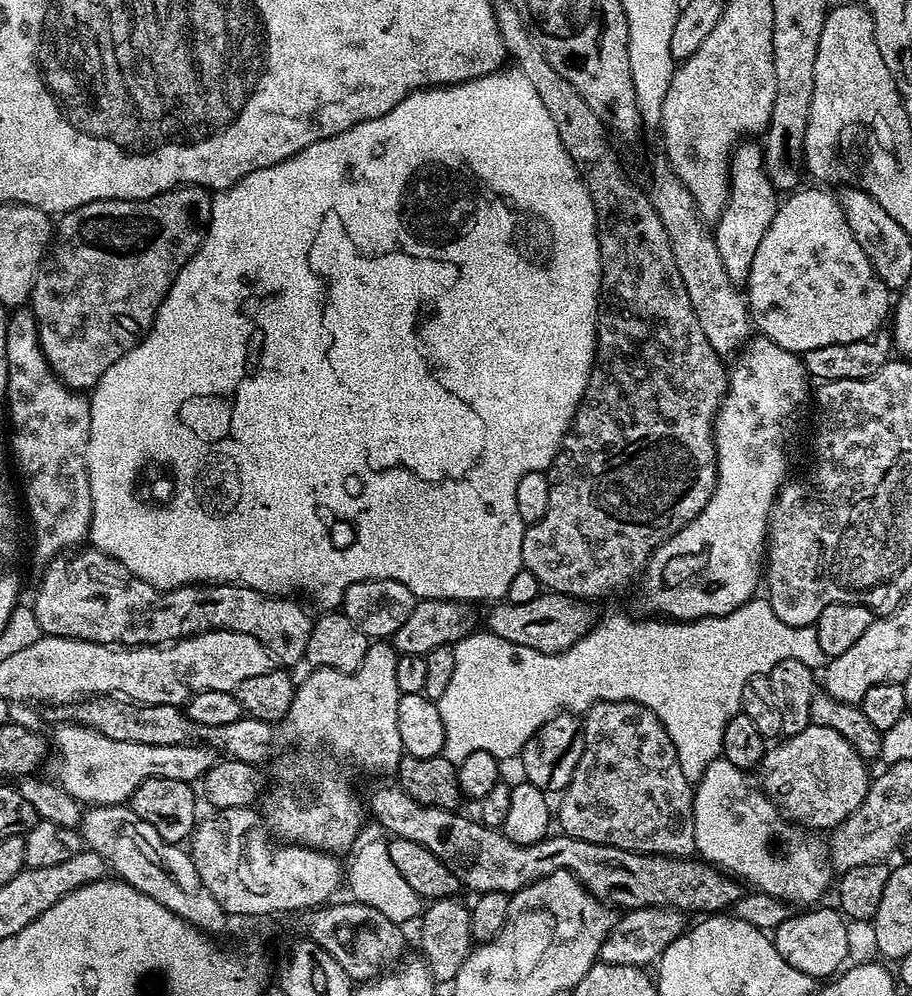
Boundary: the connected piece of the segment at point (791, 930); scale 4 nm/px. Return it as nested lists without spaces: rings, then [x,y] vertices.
[[[835,907],[815,910],[800,910],[790,914],[771,933],[772,945],[782,954],[782,958],[794,970],[817,978],[832,978],[845,967],[844,959],[848,956],[849,921]]]

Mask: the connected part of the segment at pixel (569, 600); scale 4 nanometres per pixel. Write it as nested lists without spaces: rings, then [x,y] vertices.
[[[545,591],[544,596],[536,596],[525,604],[504,604],[508,602],[496,602],[488,612],[488,628],[493,637],[497,640],[505,640],[511,644],[521,644],[538,650],[539,652],[565,652],[576,640],[579,640],[590,627],[588,621],[587,603],[581,602],[575,596],[564,596],[560,592]]]

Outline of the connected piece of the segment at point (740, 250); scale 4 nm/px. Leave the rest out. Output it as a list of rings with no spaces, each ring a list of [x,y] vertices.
[[[756,142],[737,144],[732,151],[732,166],[728,171],[728,201],[720,219],[714,224],[722,267],[737,286],[747,281],[750,262],[754,262],[754,254],[762,243],[762,234],[766,234],[766,230],[770,230],[770,222],[774,222],[777,207],[778,193],[766,174],[763,147]]]

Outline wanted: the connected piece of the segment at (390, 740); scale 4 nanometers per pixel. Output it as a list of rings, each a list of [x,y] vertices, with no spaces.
[[[372,642],[369,643],[366,650],[366,658],[362,658],[362,666],[358,666],[358,670],[353,672],[343,672],[342,670],[334,670],[333,668],[312,668],[309,676],[302,679],[296,685],[296,693],[294,694],[294,702],[290,706],[286,717],[286,725],[288,724],[288,732],[292,735],[292,740],[296,743],[296,749],[285,758],[280,764],[280,785],[273,790],[263,801],[263,811],[266,813],[266,823],[273,833],[281,841],[290,844],[300,844],[304,848],[316,848],[320,852],[330,852],[333,854],[341,854],[348,847],[351,849],[357,843],[356,835],[360,832],[360,827],[364,824],[364,816],[366,820],[366,808],[356,797],[354,789],[348,785],[348,771],[353,768],[356,772],[373,772],[374,775],[380,776],[376,778],[384,778],[387,772],[395,773],[400,767],[400,760],[406,755],[402,746],[402,738],[398,734],[398,698],[402,693],[398,690],[398,681],[394,666],[396,665],[396,657],[398,653],[391,643],[388,642]]]

